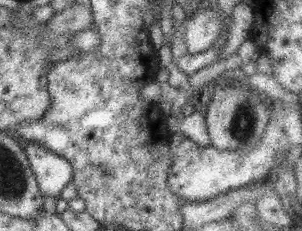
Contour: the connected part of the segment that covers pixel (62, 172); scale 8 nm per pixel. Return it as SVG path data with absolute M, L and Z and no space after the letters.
M30 142L25 147L25 152L42 195L58 198L60 192L73 179L72 164L64 156L60 156L36 142Z

